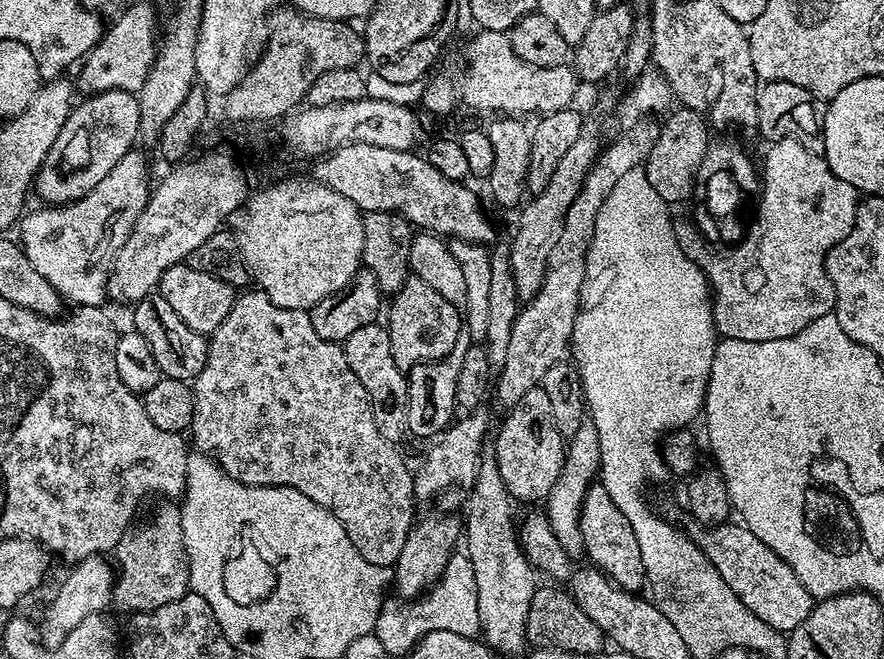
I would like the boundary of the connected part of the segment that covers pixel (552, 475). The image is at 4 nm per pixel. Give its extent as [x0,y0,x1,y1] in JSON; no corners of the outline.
[494,386,566,501]

